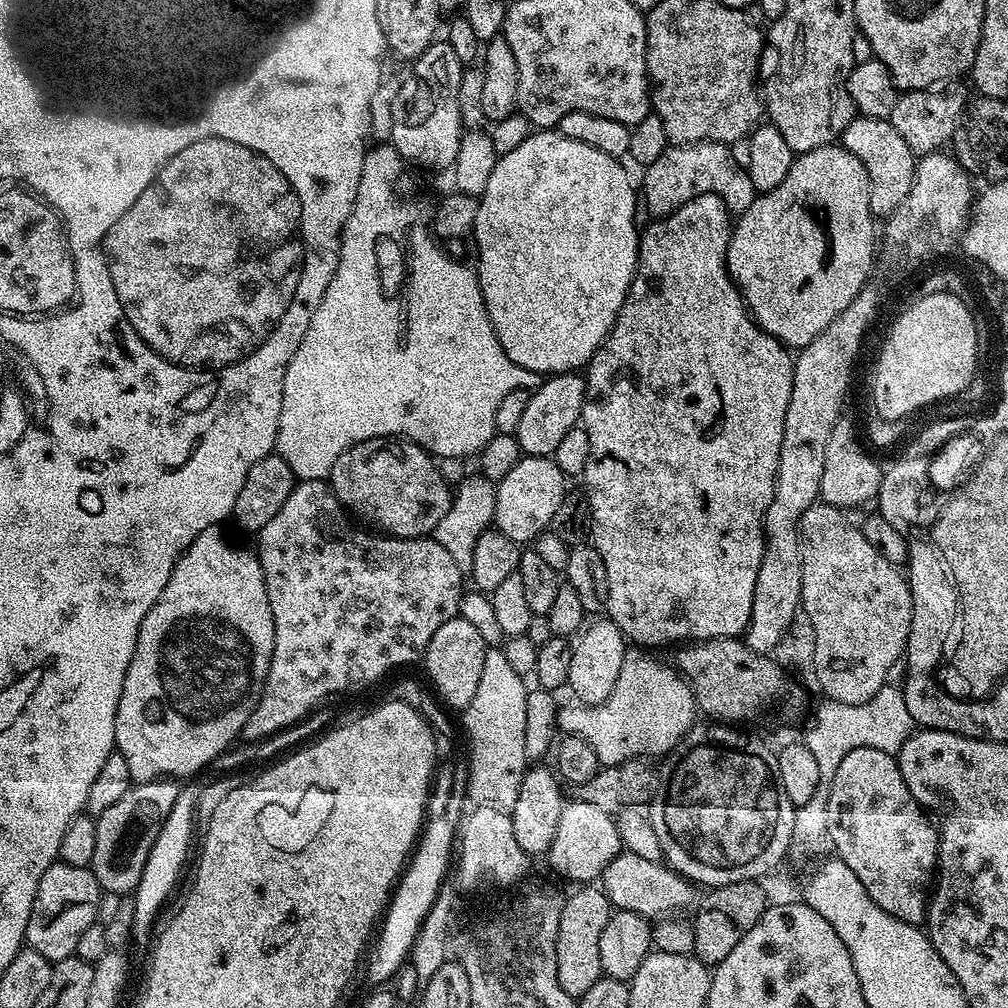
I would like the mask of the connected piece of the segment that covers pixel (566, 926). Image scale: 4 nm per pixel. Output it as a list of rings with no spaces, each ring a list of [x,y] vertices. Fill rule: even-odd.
[[[580,886],[577,888],[580,889],[573,896],[569,895],[562,906],[562,918],[558,922],[556,961],[558,962],[558,986],[562,986],[566,994],[579,998],[601,978],[598,938],[602,930],[606,930],[606,922],[611,918],[614,909],[603,887]]]

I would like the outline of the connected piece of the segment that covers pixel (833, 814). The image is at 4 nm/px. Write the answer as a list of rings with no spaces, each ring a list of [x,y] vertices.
[[[859,748],[850,750],[850,754],[842,758],[842,766],[838,766],[830,788],[828,838],[831,847],[836,847],[835,855],[854,870],[858,882],[866,888],[866,894],[870,894],[886,914],[907,924],[920,926],[925,923],[930,889],[938,868],[940,834],[929,813],[920,807],[914,794],[910,794],[893,753]]]

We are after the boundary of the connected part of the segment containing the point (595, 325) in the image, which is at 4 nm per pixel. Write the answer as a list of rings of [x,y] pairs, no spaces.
[[[536,130],[514,150],[503,153],[497,159],[494,171],[490,174],[490,182],[486,182],[486,190],[478,197],[478,218],[476,219],[476,252],[480,255],[480,289],[486,302],[486,310],[490,314],[490,322],[494,326],[494,334],[510,354],[510,358],[518,366],[537,374],[559,374],[576,372],[583,369],[592,355],[602,346],[602,342],[610,334],[618,314],[622,310],[622,302],[636,277],[636,259],[640,249],[640,232],[636,228],[636,202],[638,206],[638,188],[628,177],[621,161],[610,154],[602,154],[602,150],[594,150],[594,146],[586,146],[586,142],[574,142],[566,138],[558,130]]]

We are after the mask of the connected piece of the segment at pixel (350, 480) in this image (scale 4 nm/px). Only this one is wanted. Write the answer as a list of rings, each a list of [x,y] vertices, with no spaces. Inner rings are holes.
[[[363,440],[350,445],[334,462],[330,477],[332,493],[353,517],[377,524],[372,526],[381,533],[402,538],[428,536],[435,533],[442,514],[450,510],[454,495],[432,463],[433,457],[411,440]]]

